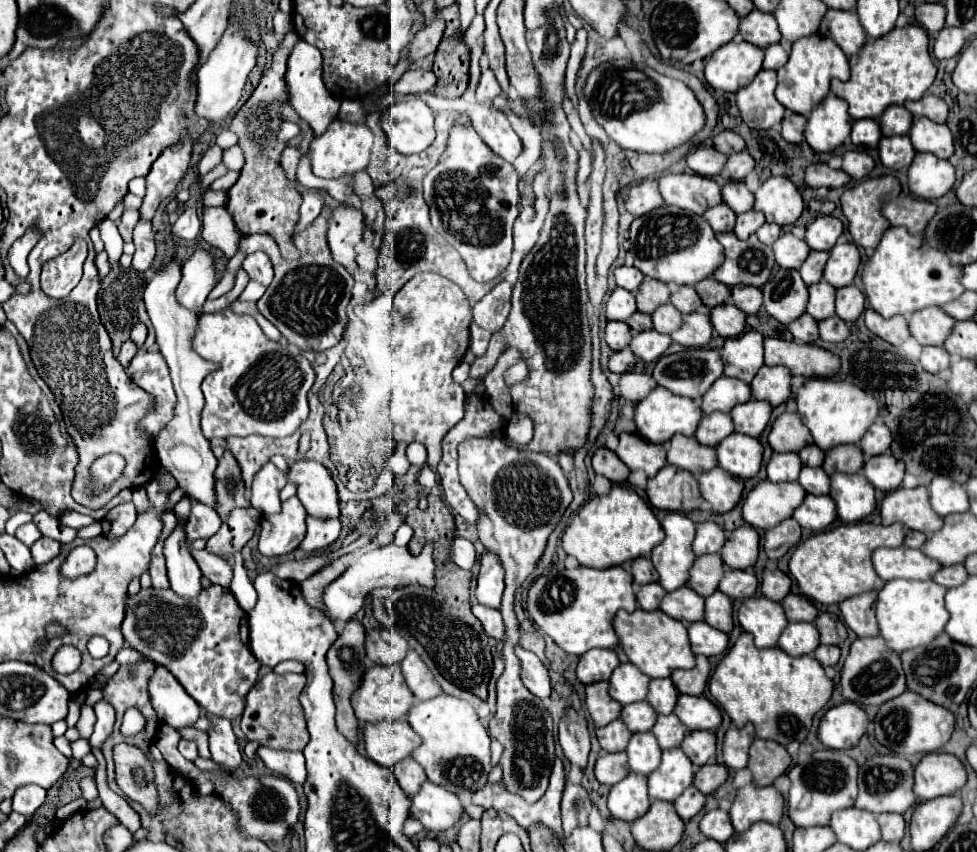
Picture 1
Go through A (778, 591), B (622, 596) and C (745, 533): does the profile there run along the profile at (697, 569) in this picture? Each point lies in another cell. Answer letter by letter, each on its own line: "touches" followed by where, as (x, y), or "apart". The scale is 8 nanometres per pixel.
A: apart
B: apart
C: touches (721, 559)

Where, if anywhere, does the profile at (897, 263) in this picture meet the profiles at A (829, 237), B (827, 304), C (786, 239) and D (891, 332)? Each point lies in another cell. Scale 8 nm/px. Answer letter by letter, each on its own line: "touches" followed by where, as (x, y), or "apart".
A: apart
B: apart
C: apart
D: touches (886, 317)

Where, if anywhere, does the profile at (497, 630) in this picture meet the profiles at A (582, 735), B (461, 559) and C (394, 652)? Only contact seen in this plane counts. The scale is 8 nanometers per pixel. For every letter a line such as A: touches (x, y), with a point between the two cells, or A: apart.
A: apart
B: apart
C: apart

